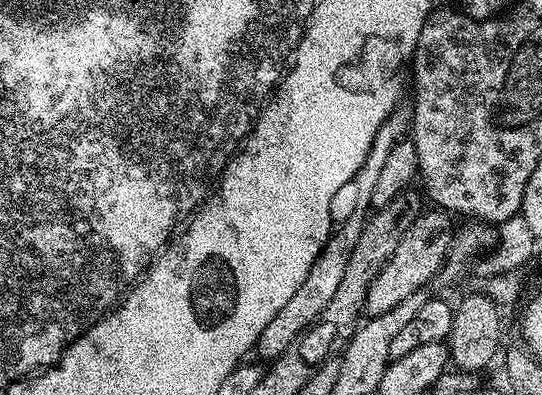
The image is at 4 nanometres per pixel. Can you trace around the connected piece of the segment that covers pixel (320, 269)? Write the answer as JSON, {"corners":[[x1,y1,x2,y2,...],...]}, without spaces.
{"corners":[[406,103,396,105,395,110,381,125,381,131,377,131,377,139,373,139,373,147,369,149,369,155,365,155,365,163,361,163,357,175,353,175,353,179,349,179,349,183,344,183,337,190,337,195,333,195,333,199,329,202,331,233,327,236,322,249,319,250,317,259,310,268,309,275,302,281,301,287,293,293,293,298,277,311,259,336,257,353,265,358,261,358,262,360,272,361,280,357,289,344,293,343,293,339,318,321,320,315,328,307,334,292,338,290,338,284,341,283,346,265,349,263,349,255,353,255,353,247,357,247,357,239,361,239,361,231,367,226,369,214,373,209,371,204,373,190,377,187,378,177,381,176,381,167,387,162,389,151,393,151,393,147,398,141,404,140,412,128,412,106]]}

